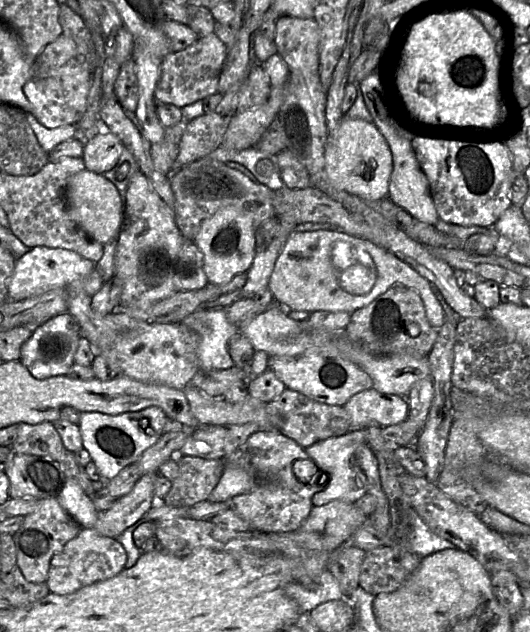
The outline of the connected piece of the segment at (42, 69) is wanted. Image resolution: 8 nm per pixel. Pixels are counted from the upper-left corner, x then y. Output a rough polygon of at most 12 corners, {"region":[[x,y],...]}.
{"region":[[61,34],[34,60],[23,91],[47,128],[76,125],[87,59]]}

